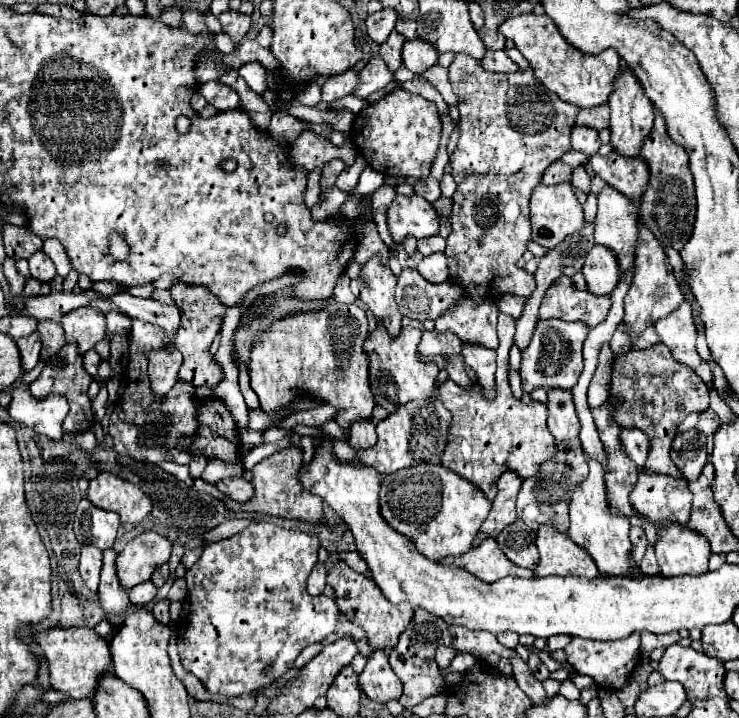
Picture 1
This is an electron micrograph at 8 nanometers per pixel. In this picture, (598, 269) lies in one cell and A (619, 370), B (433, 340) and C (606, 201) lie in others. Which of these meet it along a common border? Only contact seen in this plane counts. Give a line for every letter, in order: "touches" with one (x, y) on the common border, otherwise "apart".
A: apart
B: apart
C: touches (612, 255)

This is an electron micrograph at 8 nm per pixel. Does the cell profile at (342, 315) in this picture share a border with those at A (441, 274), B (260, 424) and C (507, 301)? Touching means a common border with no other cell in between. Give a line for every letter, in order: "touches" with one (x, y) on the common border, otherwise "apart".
A: apart
B: touches (266, 414)
C: apart

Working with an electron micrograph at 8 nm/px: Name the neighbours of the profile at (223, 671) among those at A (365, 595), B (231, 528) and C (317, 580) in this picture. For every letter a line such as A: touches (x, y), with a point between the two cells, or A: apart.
A: touches (337, 608)
B: touches (230, 536)
C: touches (306, 582)

